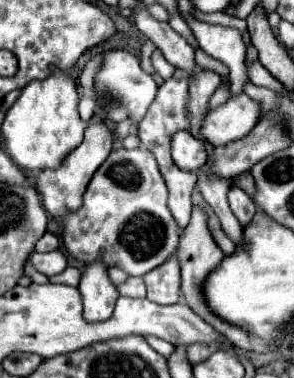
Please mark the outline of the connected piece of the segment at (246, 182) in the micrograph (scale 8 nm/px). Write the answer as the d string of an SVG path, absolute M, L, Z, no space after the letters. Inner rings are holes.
M243 173L243 175L235 177L235 185L239 185L251 199L255 197L255 181L253 181L251 173Z

